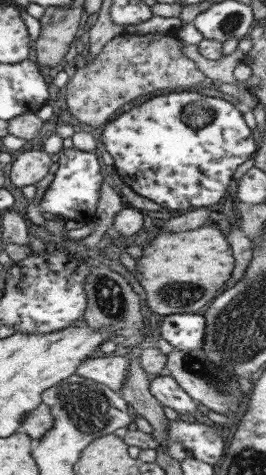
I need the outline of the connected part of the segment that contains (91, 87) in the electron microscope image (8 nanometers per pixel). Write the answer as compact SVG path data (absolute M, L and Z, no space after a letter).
M177 30L165 34L127 34L109 40L91 62L79 68L63 85L61 94L69 113L83 128L98 134L109 120L118 115L119 107L129 101L173 93L171 89L200 88L204 73L194 61L183 55L182 41L176 33Z

